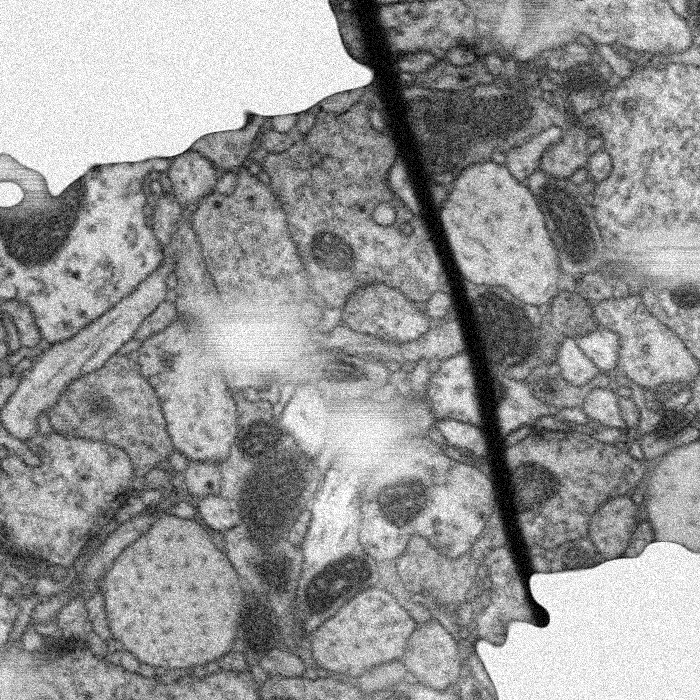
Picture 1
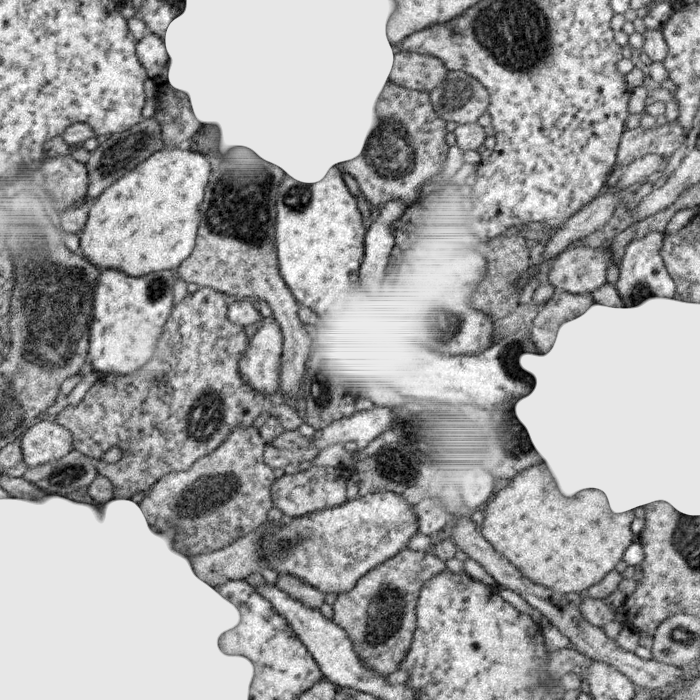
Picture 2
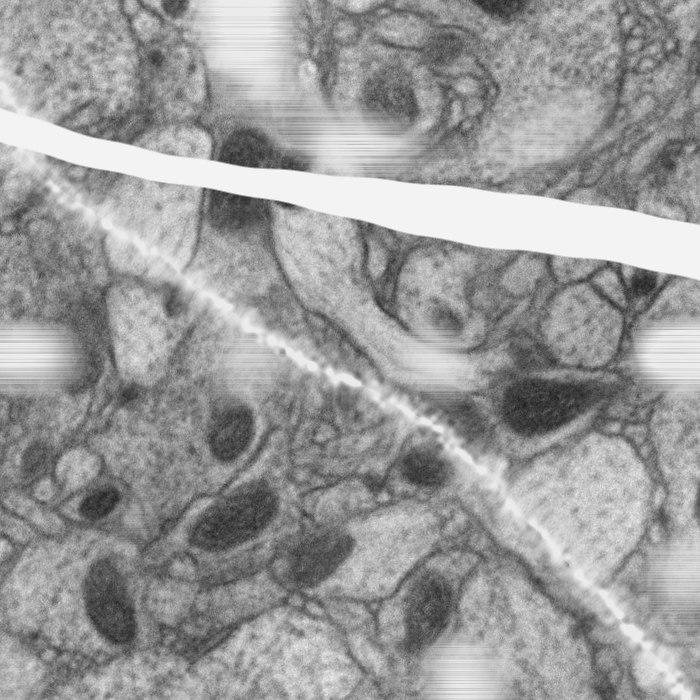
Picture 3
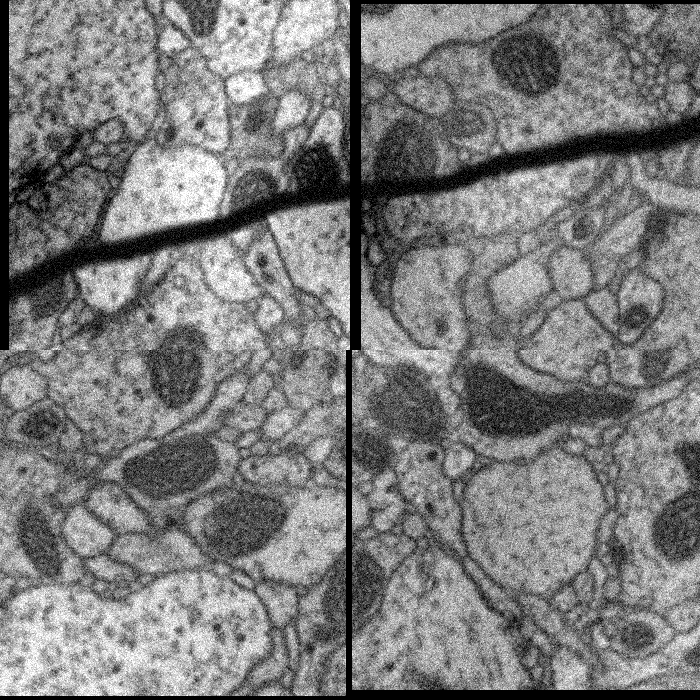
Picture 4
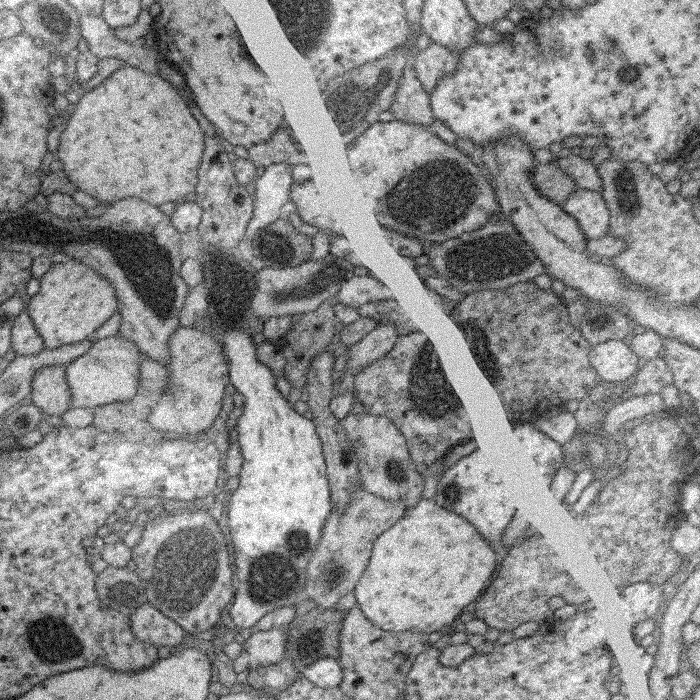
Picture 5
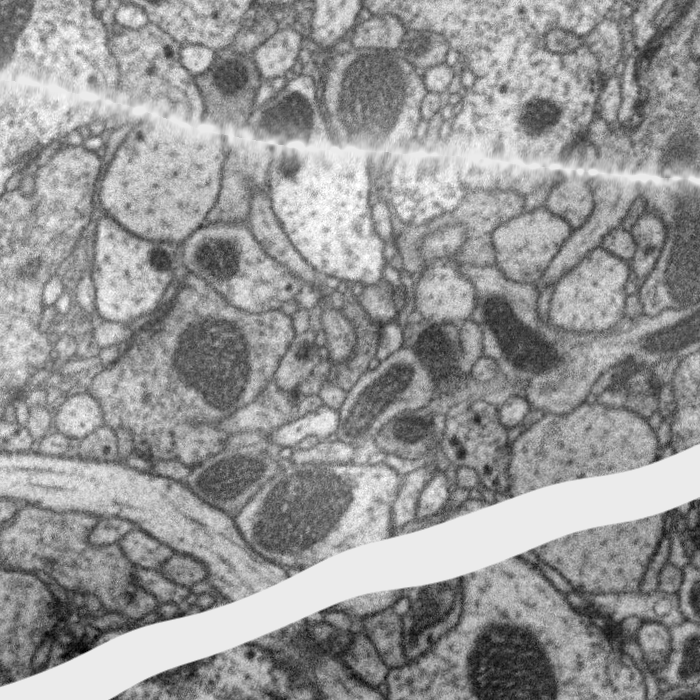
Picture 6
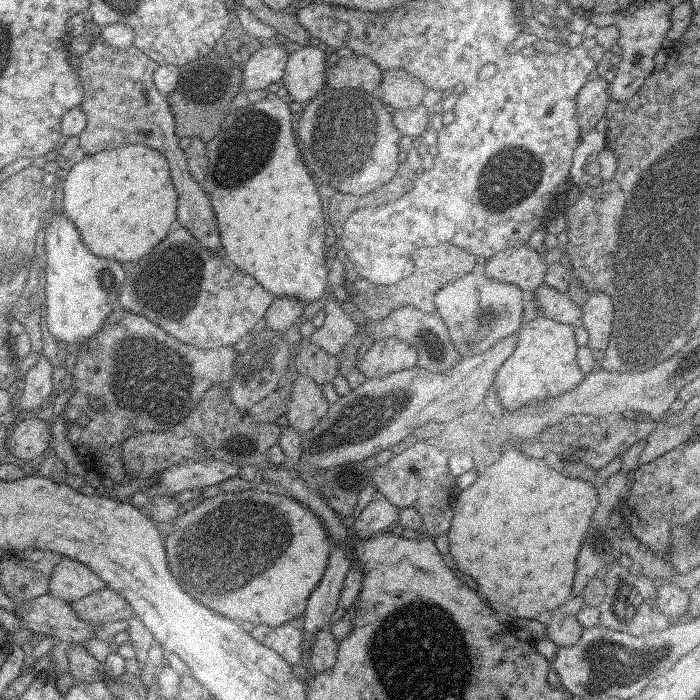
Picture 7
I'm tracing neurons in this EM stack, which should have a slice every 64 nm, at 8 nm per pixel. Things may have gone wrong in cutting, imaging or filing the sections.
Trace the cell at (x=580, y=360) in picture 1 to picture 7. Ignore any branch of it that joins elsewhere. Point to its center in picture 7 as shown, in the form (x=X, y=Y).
(x=267, y=65)

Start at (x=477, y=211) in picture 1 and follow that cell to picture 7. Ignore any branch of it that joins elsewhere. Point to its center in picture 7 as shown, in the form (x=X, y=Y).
(x=124, y=200)

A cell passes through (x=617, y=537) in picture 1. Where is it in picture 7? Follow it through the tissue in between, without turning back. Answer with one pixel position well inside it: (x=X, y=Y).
(x=352, y=72)

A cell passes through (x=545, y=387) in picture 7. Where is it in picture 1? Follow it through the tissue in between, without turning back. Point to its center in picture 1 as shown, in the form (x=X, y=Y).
(x=371, y=628)

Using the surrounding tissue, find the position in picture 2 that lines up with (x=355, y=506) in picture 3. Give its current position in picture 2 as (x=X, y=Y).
(x=321, y=496)

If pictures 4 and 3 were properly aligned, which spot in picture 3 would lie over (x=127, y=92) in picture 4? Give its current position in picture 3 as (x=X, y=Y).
(x=104, y=73)

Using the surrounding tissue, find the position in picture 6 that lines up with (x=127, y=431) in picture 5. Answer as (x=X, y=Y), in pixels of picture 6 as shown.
(x=489, y=198)

